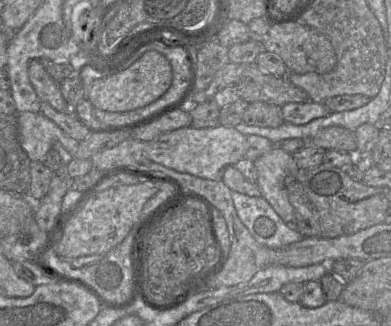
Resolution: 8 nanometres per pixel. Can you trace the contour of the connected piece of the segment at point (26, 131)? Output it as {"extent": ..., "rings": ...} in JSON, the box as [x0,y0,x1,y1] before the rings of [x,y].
{"extent":[17,112,79,162],"rings":[[[23,112],[17,114],[17,122],[20,147],[31,162],[42,161],[55,142],[61,143],[74,157],[79,141],[68,136],[42,113]]]}

